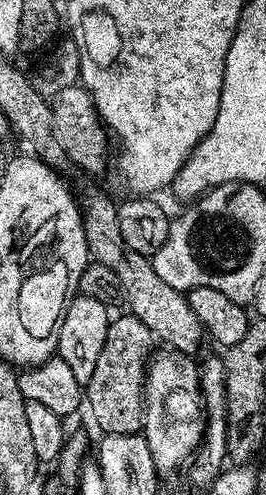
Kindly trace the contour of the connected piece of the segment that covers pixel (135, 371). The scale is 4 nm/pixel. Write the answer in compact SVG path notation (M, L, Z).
M124 313L110 318L107 329L107 341L99 352L99 362L91 381L84 384L83 399L87 411L93 414L98 432L114 435L115 433L138 434L145 425L145 372L150 362L149 350L155 344L155 336L149 332L147 325L131 313Z

